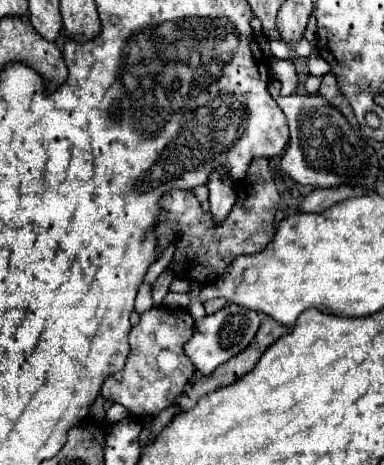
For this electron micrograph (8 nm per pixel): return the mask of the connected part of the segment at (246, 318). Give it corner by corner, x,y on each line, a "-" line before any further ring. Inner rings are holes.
226,304
216,314
196,320
194,332
214,332
214,370
240,354
256,336
262,318
258,312

